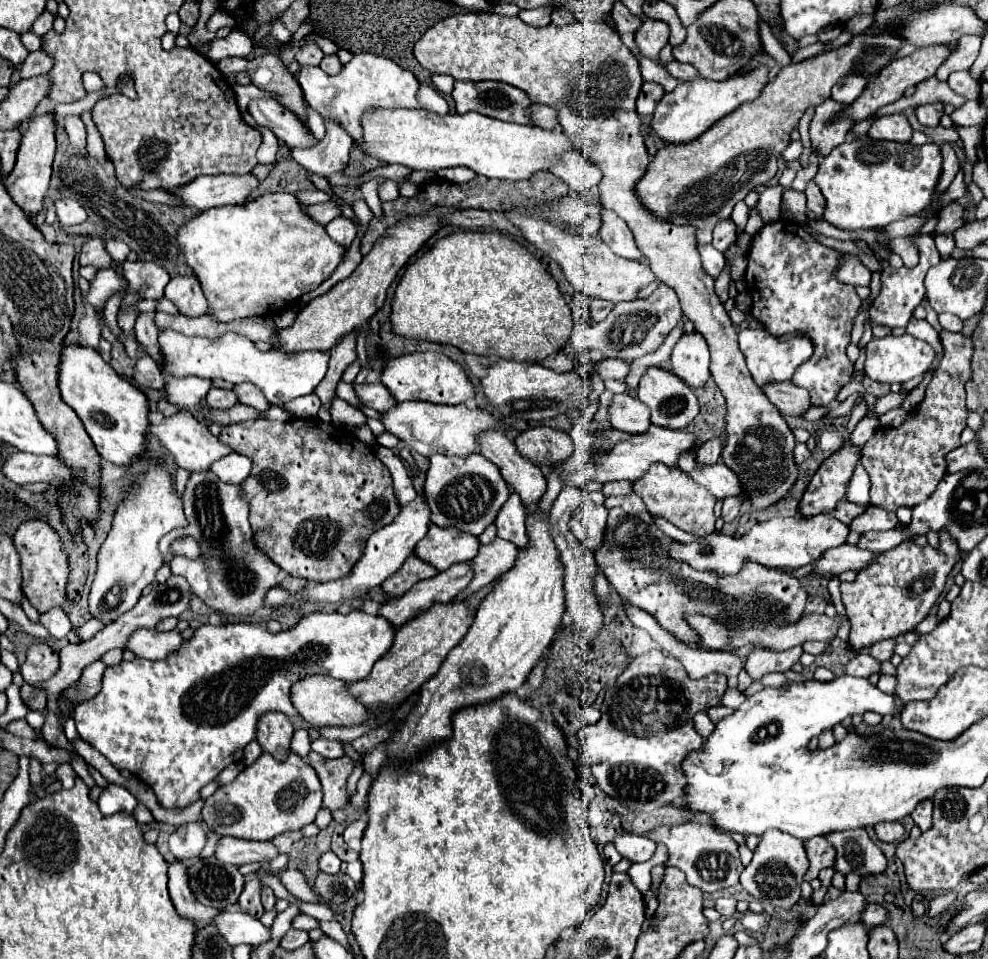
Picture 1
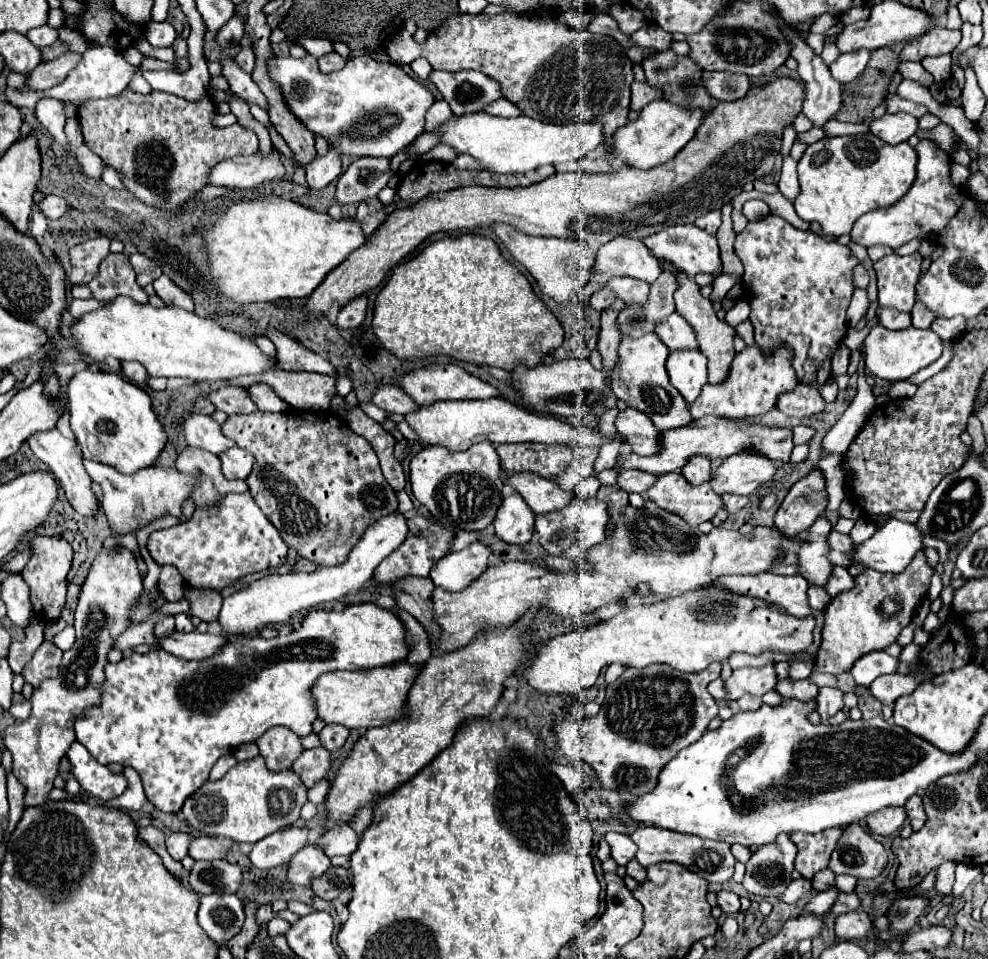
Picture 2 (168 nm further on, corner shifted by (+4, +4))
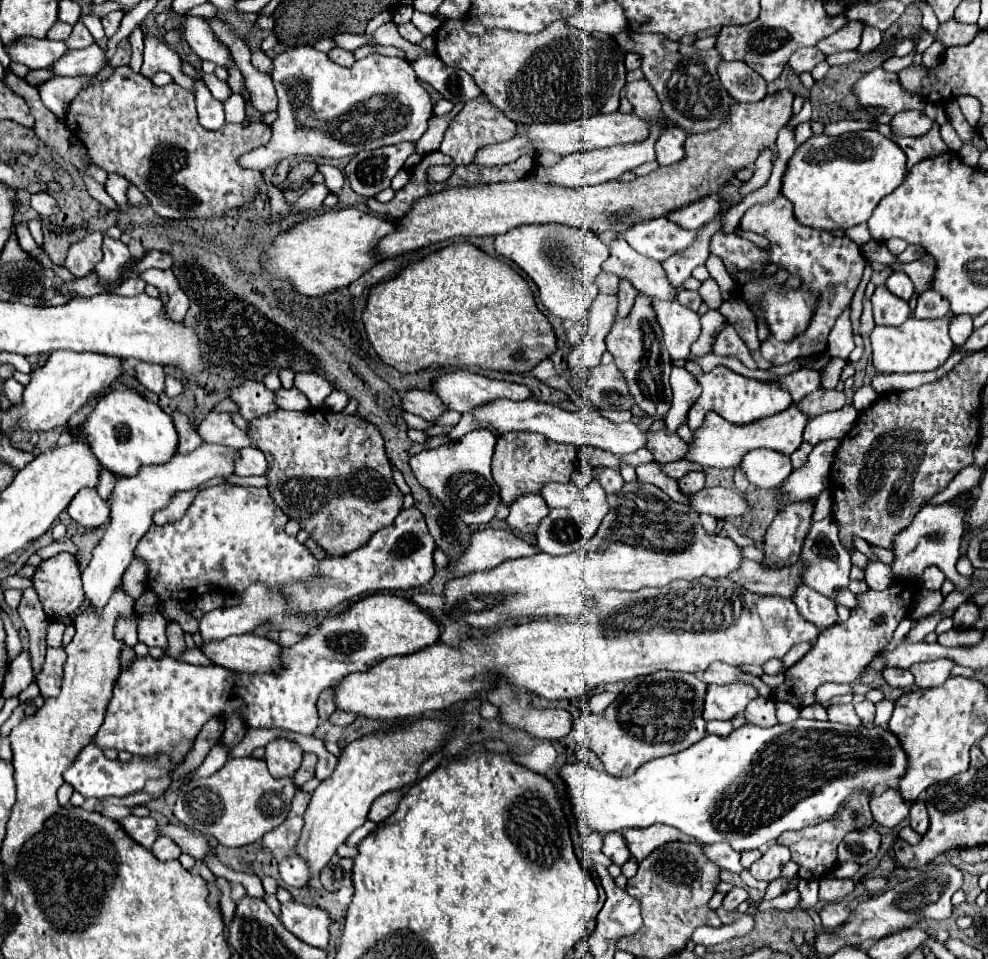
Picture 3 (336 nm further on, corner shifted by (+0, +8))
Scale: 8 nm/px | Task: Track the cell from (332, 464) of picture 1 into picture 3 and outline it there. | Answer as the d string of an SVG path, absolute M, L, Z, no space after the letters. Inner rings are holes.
M277 410L249 422L249 434L269 462L267 480L271 498L283 508L289 518L299 520L301 528L327 552L327 556L343 556L363 546L371 532L385 528L395 520L403 506L403 494L391 478L391 464L383 448L381 432L367 420L329 410L285 412Z

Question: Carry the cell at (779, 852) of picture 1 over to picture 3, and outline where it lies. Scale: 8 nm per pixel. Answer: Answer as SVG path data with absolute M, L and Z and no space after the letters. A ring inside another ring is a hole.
M771 844L769 850L755 862L751 864L749 872L753 878L757 880L777 880L781 876L781 868L789 862L789 848L787 846L779 846L779 844Z

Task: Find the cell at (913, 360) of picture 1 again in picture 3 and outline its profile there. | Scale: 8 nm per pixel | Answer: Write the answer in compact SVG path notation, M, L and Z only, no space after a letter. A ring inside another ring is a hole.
M909 318L899 326L875 326L871 332L873 366L877 372L929 372L941 366L953 352L954 343L949 338L951 318L917 320Z

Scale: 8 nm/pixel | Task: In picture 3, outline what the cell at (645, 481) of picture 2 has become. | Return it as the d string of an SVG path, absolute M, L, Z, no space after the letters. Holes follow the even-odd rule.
M691 460L671 462L671 464L665 464L665 466L661 466L661 468L663 468L663 472L665 472L667 476L671 476L671 478L675 478L675 480L679 480L681 476L685 476L685 474L691 472L691 470L703 470L703 466L699 466L699 464L691 462Z

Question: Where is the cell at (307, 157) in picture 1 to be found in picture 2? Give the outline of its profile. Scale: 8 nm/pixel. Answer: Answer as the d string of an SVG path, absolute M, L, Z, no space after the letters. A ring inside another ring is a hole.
M329 146L327 154L325 156L315 156L311 160L311 164L305 166L305 172L307 172L307 182L311 188L325 188L331 180L339 178L343 174L341 170L341 152L333 146Z

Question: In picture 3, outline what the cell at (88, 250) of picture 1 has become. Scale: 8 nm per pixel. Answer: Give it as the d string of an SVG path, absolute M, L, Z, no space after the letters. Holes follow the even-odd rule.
M101 232L87 234L81 242L73 244L69 248L69 254L63 262L63 268L67 268L77 278L87 276L97 266L97 262L103 258L101 244L103 244L103 234Z

